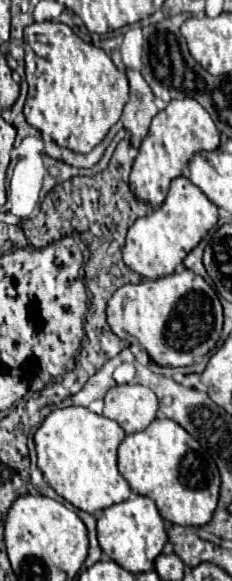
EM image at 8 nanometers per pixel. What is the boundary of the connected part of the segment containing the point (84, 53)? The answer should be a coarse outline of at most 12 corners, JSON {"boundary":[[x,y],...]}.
{"boundary":[[64,23],[24,29],[26,121],[90,153],[126,75]]}

